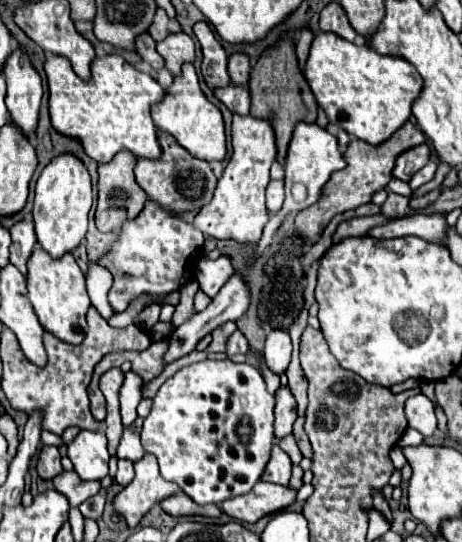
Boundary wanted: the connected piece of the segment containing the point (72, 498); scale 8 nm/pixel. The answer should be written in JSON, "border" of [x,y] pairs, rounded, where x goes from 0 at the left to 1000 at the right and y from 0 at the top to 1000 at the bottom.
{"border":[[[136,869],[132,876],[123,876],[115,884],[115,895],[128,910],[145,913],[145,921],[158,935],[167,935],[184,921],[193,921],[219,906],[214,887],[180,887],[180,884],[171,884],[171,876],[162,869]]]}

